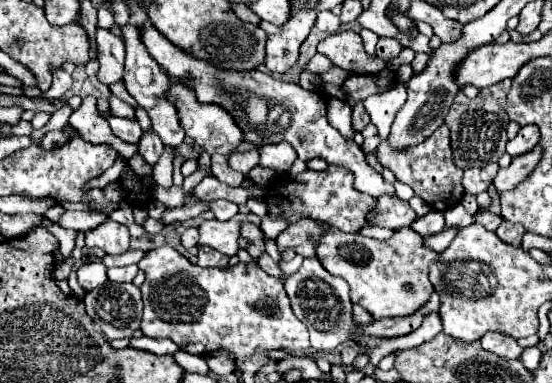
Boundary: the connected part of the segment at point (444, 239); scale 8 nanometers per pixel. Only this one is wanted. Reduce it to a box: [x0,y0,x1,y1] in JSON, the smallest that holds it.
[425,227,461,251]

